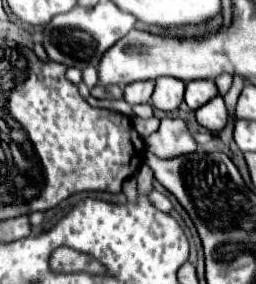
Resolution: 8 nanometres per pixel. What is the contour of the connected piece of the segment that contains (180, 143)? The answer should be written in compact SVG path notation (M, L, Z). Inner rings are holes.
M163 118L159 130L147 138L147 148L159 158L175 158L195 152L197 144L183 120Z

